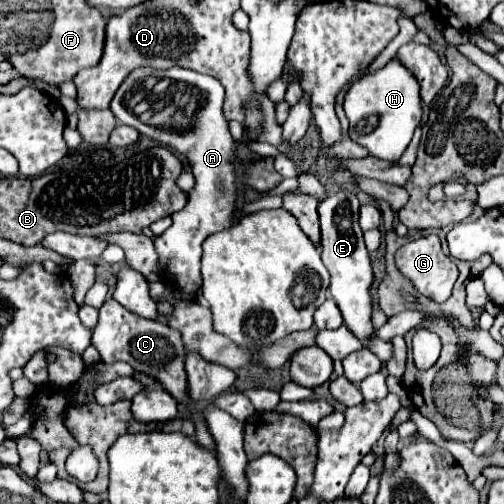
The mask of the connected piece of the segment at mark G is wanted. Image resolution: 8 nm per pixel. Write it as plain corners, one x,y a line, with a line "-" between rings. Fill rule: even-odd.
435,234
422,236
417,240
414,239
410,243
406,243
404,247
400,247
396,251
396,267
414,285
414,289
420,295
424,295
424,297
428,297
436,303
444,303
450,297
452,287
458,279
456,265
450,261
450,257
444,255
440,239

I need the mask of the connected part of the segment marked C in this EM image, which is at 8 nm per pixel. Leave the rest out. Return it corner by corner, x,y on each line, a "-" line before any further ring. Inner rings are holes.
108,299
100,307
100,321
92,331
92,345
100,351
102,361
126,361
134,371
156,379
180,405
190,405
186,393
186,347
178,329
170,329
166,319
146,319
124,309
118,301

